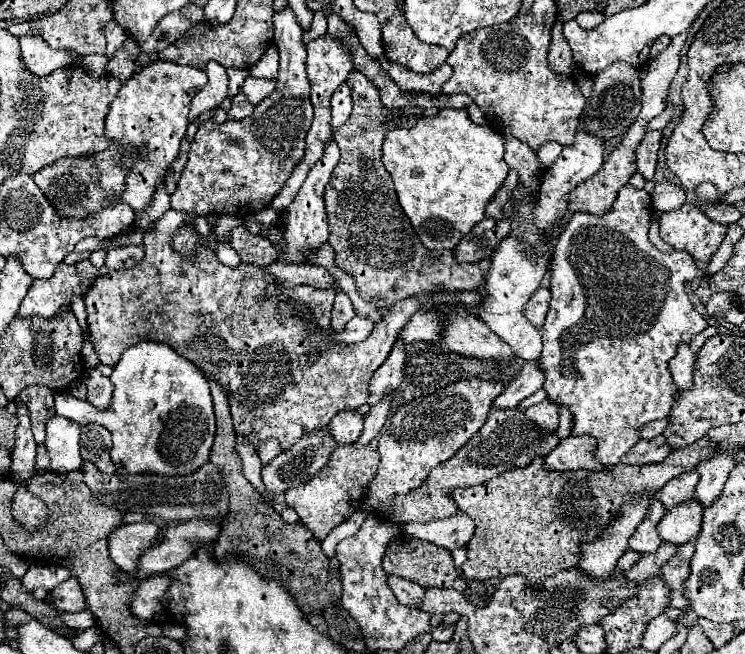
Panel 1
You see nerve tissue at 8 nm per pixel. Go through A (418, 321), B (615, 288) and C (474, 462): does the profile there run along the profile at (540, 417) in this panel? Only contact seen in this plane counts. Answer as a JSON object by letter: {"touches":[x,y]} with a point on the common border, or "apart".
{"A":"apart","B":{"touches":[552,402]},"C":{"touches":[535,425]}}

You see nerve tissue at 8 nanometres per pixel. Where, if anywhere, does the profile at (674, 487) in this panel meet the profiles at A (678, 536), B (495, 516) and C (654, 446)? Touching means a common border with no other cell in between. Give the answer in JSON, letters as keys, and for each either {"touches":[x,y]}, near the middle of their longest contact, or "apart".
{"A":{"touches":[680,502]},"B":{"touches":[673,477]},"C":"apart"}

